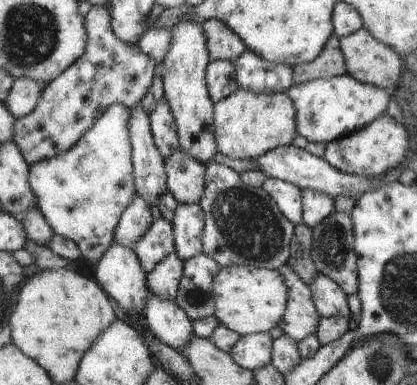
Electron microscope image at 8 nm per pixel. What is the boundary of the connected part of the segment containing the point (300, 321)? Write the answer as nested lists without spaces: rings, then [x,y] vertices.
[[[289,264],[282,265],[277,270],[284,277],[288,289],[286,311],[279,327],[284,335],[299,342],[317,332],[320,315],[314,305],[309,285],[290,269]]]

